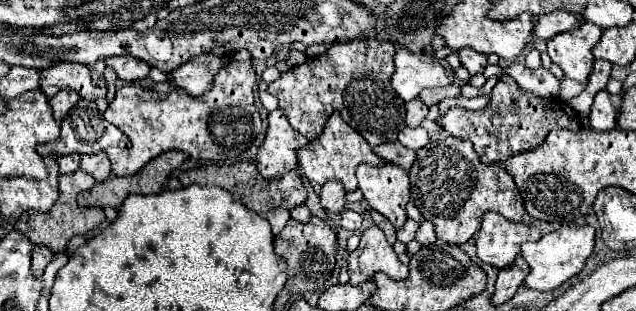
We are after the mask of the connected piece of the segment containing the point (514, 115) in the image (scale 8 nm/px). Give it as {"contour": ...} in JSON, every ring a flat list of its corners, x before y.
{"contour":[[503,75,493,87,491,101,485,109,469,111,461,107,451,107,441,117,441,127,453,137,471,141,475,153,483,163,505,163,509,157,541,145,553,129,579,131,581,121,567,101,537,97,529,91,523,91,509,75]]}

